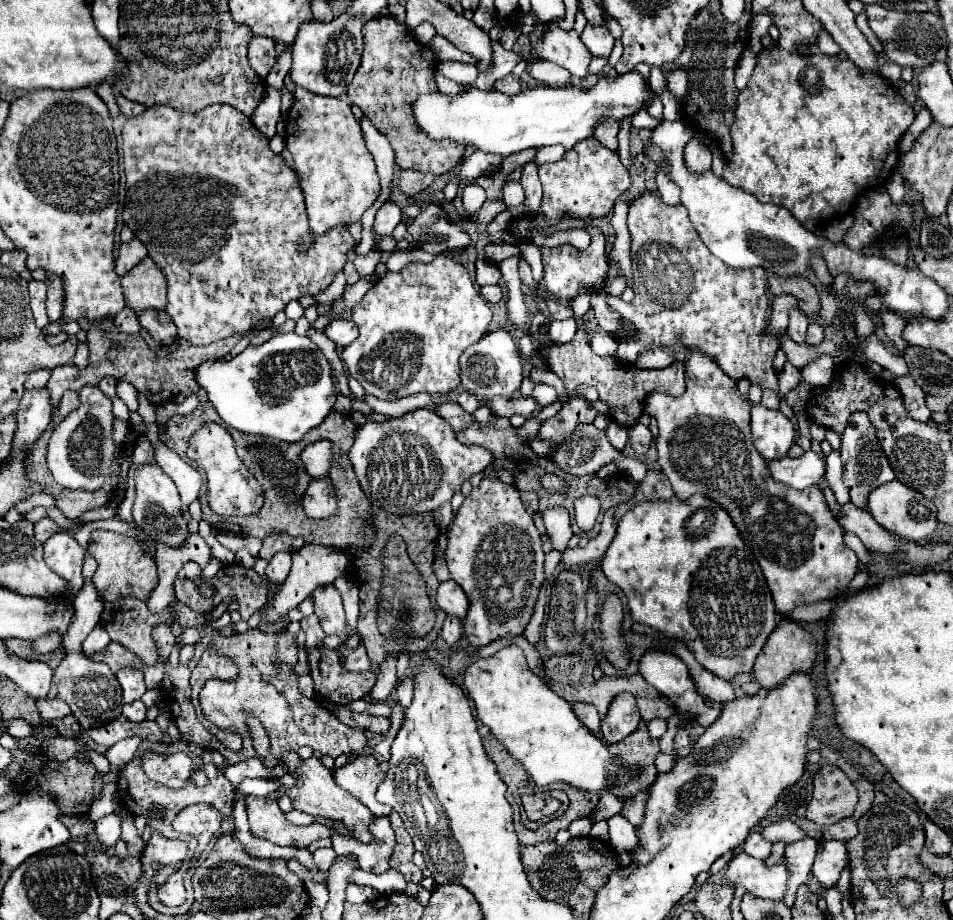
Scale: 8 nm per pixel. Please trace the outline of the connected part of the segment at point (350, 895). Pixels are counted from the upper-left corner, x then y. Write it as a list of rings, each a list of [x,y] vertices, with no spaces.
[[[350,884],[346,889],[346,901],[355,904],[364,903],[374,899],[374,889],[370,887],[360,887],[357,884]]]

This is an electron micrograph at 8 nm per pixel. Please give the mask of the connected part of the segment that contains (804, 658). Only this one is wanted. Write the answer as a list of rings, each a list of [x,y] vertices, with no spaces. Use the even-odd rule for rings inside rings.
[[[782,621],[772,631],[772,635],[768,637],[764,649],[756,657],[752,673],[754,673],[754,679],[760,683],[760,687],[774,689],[774,687],[782,685],[792,673],[810,671],[810,667],[814,663],[814,657],[816,657],[816,641],[814,641],[814,637],[808,631],[804,631],[802,627],[798,627],[796,623]]]

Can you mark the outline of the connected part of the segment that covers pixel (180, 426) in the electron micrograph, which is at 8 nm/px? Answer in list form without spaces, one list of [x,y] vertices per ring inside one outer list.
[[[200,403],[192,413],[188,415],[174,415],[164,423],[164,443],[168,449],[172,449],[176,455],[180,455],[188,464],[193,464],[186,455],[186,447],[190,441],[190,435],[198,431],[204,423],[216,421],[220,423],[220,415],[216,409],[212,409],[212,403]]]

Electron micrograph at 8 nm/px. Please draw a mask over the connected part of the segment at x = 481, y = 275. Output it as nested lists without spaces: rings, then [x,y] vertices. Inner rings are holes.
[[[484,257],[476,259],[476,281],[478,285],[496,285],[500,283],[500,269],[496,263],[486,261]]]

